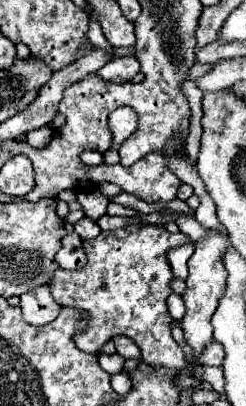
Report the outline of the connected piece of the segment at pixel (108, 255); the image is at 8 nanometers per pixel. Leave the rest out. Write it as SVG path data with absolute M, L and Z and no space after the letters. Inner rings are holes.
M153 224L123 226L101 232L97 238L83 242L87 254L85 268L57 268L49 282L49 292L57 304L87 310L91 314L87 330L74 337L76 346L89 354L99 354L105 342L115 336L127 336L141 348L141 360L145 364L183 370L187 362L179 344L171 336L173 318L167 308L167 298L173 294L173 272L167 252L183 244L191 244L187 234L173 234L167 228Z

